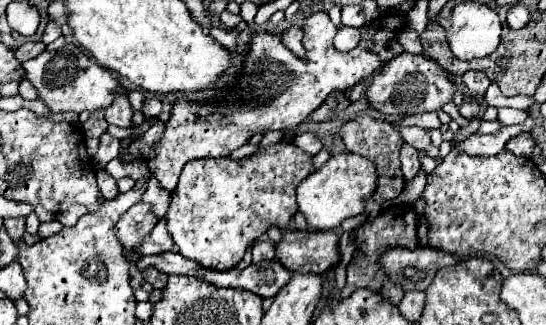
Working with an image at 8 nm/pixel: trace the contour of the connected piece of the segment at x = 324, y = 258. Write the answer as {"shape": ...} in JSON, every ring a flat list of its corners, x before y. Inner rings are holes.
{"shape":[[287,230,275,250,287,270,301,274,323,274,341,262,339,236,333,230]]}

